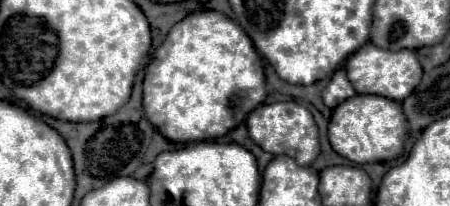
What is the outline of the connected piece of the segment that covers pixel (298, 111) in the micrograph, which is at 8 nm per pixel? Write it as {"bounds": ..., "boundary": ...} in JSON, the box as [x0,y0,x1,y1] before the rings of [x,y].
{"bounds":[247,101,319,165],"boundary":[[[295,101],[259,105],[249,113],[247,129],[249,129],[249,137],[267,153],[289,155],[291,159],[297,159],[297,163],[301,165],[311,165],[319,155],[319,133],[313,115]]]}

